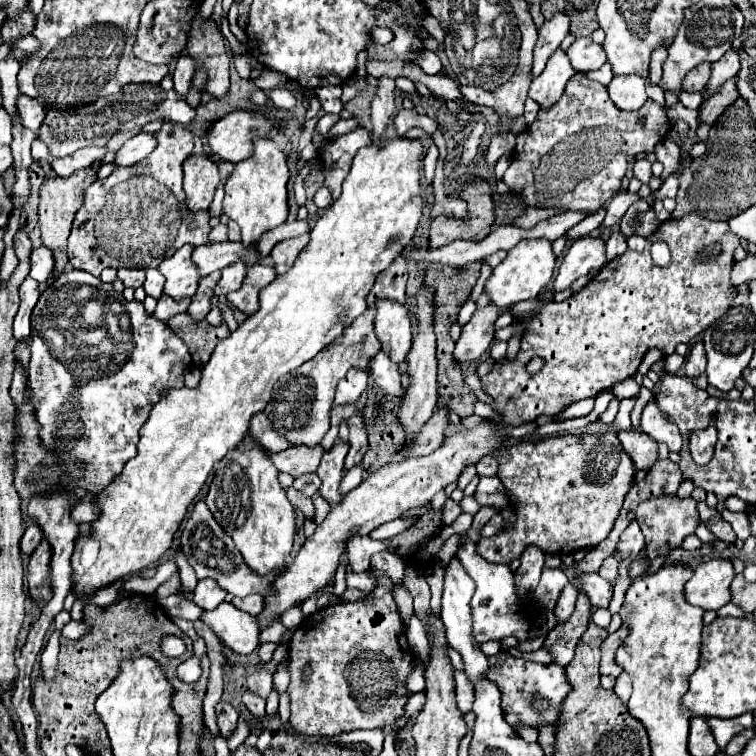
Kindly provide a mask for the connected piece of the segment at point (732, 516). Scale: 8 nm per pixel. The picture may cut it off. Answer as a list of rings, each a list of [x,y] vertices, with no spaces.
[[[723,509],[721,517],[723,517],[723,521],[727,521],[733,527],[733,531],[737,533],[739,539],[745,541],[749,537],[749,519],[745,513],[731,513],[731,511]]]

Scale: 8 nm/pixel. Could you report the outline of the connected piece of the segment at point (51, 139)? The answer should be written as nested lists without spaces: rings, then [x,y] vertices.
[[[137,83],[137,85],[125,85],[121,91],[117,91],[115,95],[103,97],[101,101],[93,101],[89,105],[77,107],[77,109],[65,109],[65,111],[57,111],[51,109],[45,115],[45,121],[39,129],[39,139],[49,147],[51,155],[55,157],[67,157],[71,153],[75,153],[77,149],[83,147],[105,147],[107,141],[119,133],[119,131],[127,131],[133,127],[143,127],[153,119],[163,117],[165,121],[173,121],[173,123],[191,123],[195,117],[195,109],[185,101],[185,97],[181,97],[177,91],[165,91],[159,85],[153,83]]]

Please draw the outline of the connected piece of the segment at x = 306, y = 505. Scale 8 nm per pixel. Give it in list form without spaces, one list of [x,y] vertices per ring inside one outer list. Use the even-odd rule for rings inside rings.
[[[293,487],[287,489],[287,497],[289,497],[289,501],[291,501],[307,519],[313,519],[315,507],[313,507],[313,501],[311,501],[309,497],[305,497],[303,493],[297,493]]]

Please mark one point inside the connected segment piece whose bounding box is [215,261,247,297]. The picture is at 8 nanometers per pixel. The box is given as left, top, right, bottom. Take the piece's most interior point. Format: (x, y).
(232, 276)

